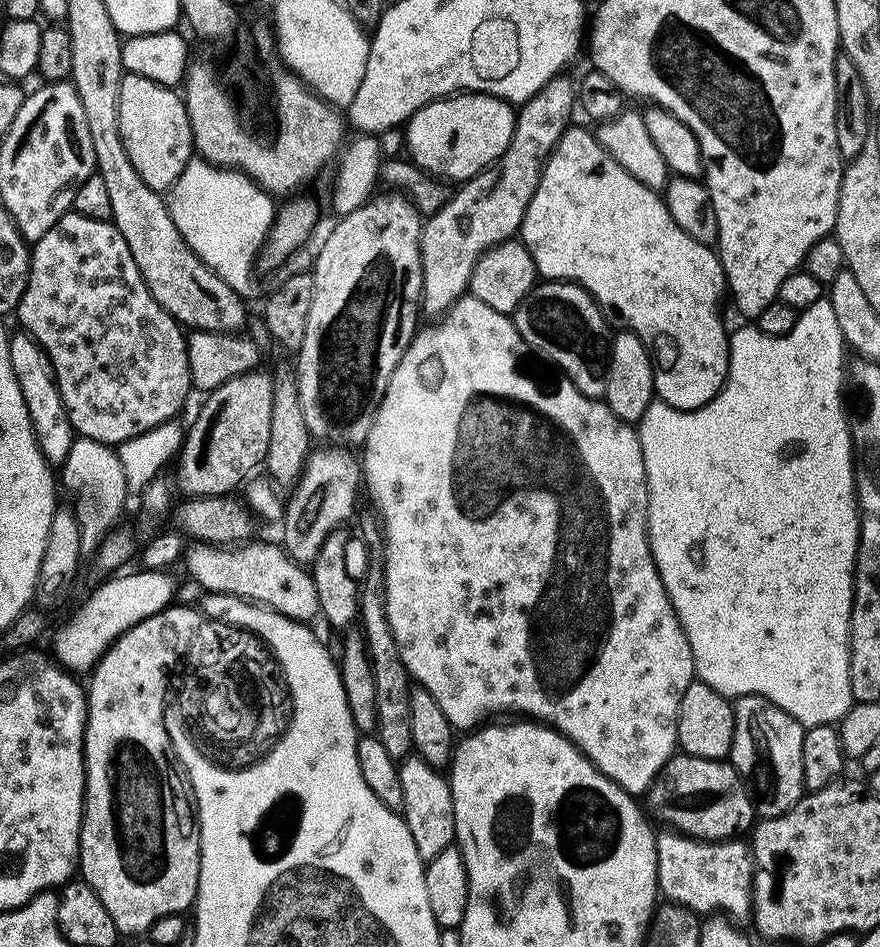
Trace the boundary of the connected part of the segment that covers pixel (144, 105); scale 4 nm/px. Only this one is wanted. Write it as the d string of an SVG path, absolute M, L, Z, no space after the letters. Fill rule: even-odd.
M131 74L121 76L118 90L118 130L122 142L126 146L126 154L130 154L130 162L134 162L134 170L138 170L138 178L142 178L142 182L146 182L146 186L150 186L161 194L167 193L171 189L176 179L186 170L189 160L193 159L190 118L184 105L183 95L150 78Z

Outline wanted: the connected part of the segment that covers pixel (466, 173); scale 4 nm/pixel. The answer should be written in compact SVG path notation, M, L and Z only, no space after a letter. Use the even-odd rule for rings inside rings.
M466 92L431 100L426 106L419 108L413 116L408 117L403 132L405 131L404 140L408 143L407 155L417 169L444 182L449 182L448 180L463 182L472 179L500 159L506 146L510 146L515 125L516 112L508 101L499 100L497 96L487 96L485 92Z

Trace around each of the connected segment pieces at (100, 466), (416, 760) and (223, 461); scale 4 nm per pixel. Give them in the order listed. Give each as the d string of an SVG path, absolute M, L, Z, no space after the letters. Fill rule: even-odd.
M85 436L73 439L69 453L66 454L64 463L59 465L58 472L61 482L72 491L72 496L76 499L74 511L80 531L81 553L95 553L104 539L111 534L112 529L121 523L124 499L130 495L119 451Z
M415 754L405 756L399 761L398 767L402 778L402 815L414 838L414 846L418 846L420 859L427 862L442 854L442 850L453 847L456 839L452 786L443 771L430 767Z
M253 370L238 378L230 378L222 386L203 397L204 405L200 413L182 436L179 445L180 461L176 464L175 491L184 498L197 496L226 496L235 493L240 483L249 479L248 475L264 463L264 455L270 442L270 410L272 409L272 377L266 371Z

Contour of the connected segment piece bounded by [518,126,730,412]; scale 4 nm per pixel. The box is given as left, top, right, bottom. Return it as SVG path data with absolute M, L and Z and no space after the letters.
M569 127L567 132L560 135L556 148L550 153L540 174L540 185L530 202L520 227L519 239L528 247L528 253L536 263L536 271L544 280L568 280L571 284L580 284L596 299L596 303L604 309L605 313L620 316L625 329L631 330L646 347L652 357L652 373L654 374L654 396L661 404L669 404L683 412L693 412L706 406L720 393L724 379L728 376L728 341L729 329L724 329L724 320L720 317L720 299L726 296L726 281L724 267L719 255L709 245L698 242L674 222L670 210L664 205L663 199L653 189L647 188L638 178L634 178L601 146L591 131L584 128Z

